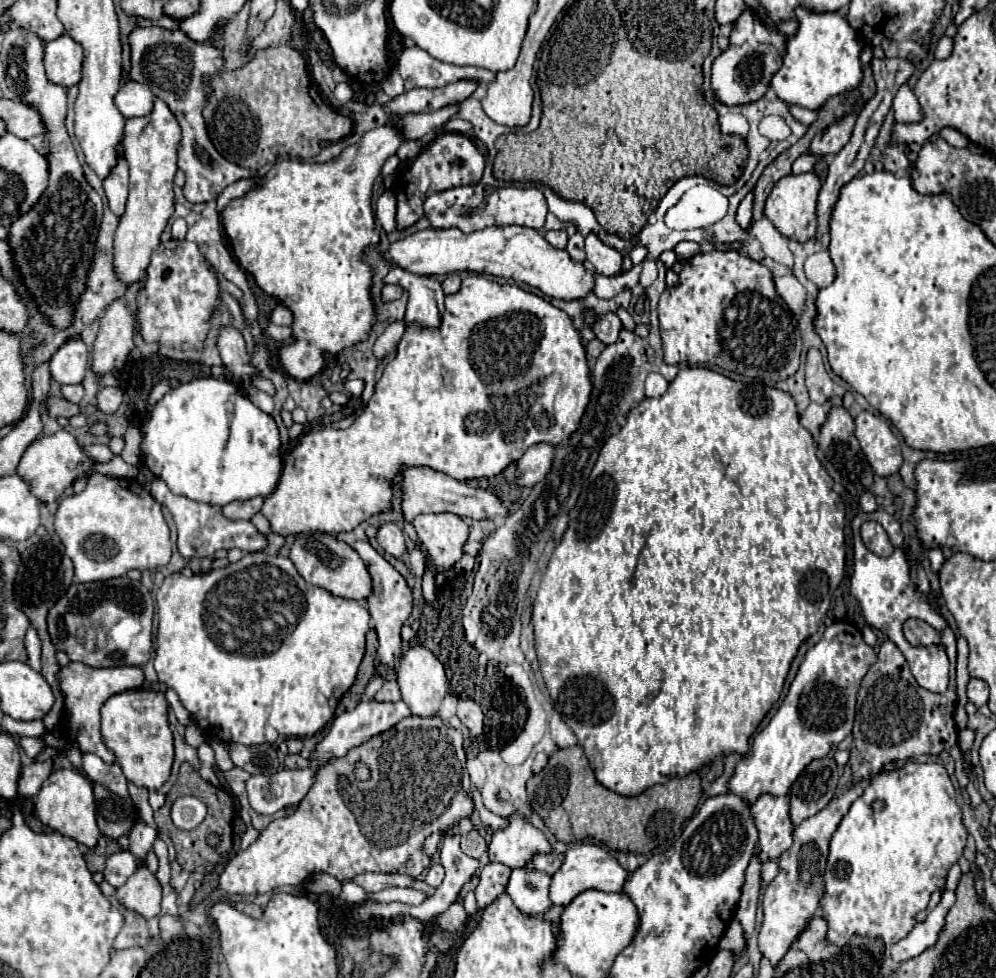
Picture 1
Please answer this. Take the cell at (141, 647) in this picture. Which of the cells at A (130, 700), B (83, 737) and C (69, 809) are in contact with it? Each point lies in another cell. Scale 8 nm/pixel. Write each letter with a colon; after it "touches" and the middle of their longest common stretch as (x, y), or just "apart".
A: apart
B: touches (105, 667)
C: apart

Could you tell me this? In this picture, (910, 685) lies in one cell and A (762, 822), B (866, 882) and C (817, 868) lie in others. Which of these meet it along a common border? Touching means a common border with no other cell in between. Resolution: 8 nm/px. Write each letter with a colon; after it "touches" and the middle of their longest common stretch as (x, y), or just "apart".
A: apart
B: touches (908, 760)
C: touches (860, 781)

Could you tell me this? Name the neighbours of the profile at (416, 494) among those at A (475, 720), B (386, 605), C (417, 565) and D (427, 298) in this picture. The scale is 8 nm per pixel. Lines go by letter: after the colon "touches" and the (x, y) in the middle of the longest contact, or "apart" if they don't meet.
A: apart
B: apart
C: apart
D: apart

